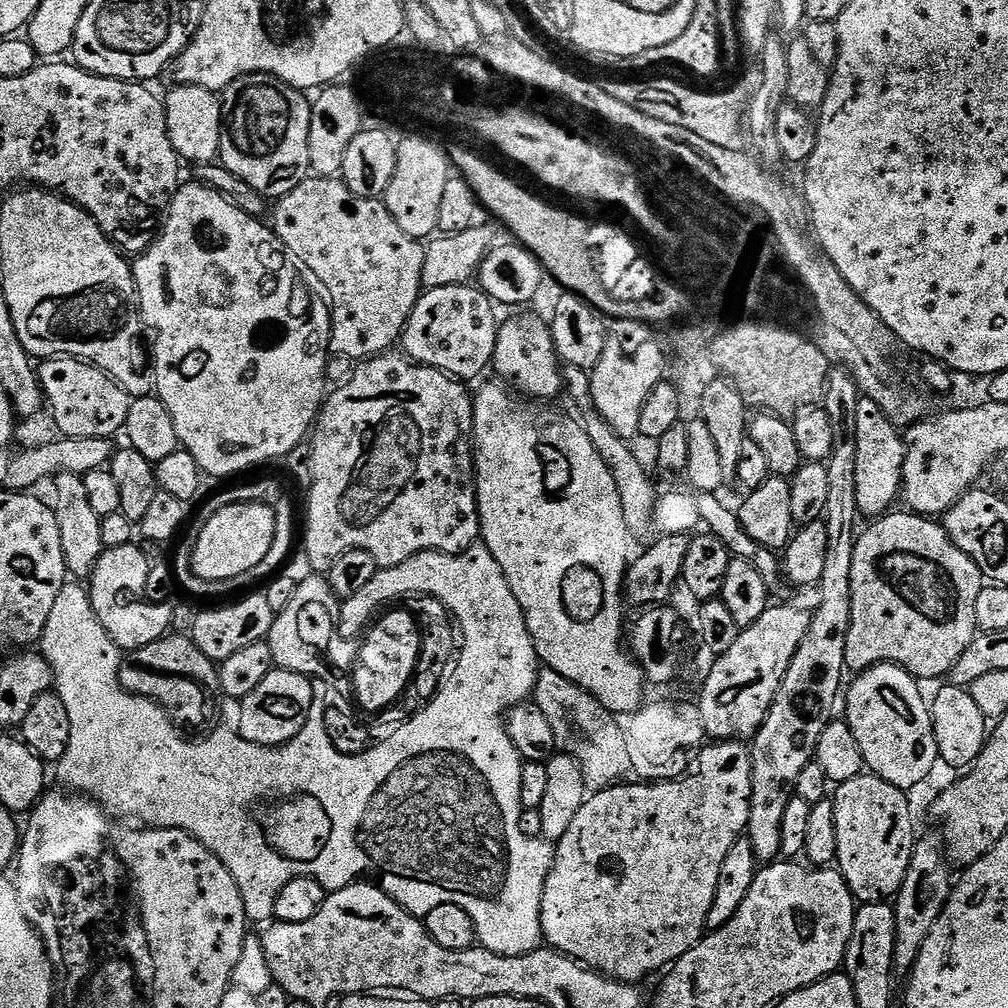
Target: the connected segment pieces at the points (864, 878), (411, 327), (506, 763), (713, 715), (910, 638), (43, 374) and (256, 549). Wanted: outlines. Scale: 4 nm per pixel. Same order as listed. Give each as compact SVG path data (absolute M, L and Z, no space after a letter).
M861 774L858 778L850 778L850 782L839 785L835 789L832 805L834 806L834 826L838 834L838 850L836 851L835 863L840 869L842 878L846 882L846 886L850 886L852 896L860 904L878 904L888 902L899 892L902 882L906 878L906 870L910 866L910 858L912 857L912 845L914 843L914 835L912 836L912 808L908 805L905 789L898 786L890 786L890 782L886 782L882 778L871 774Z
M471 283L427 289L414 306L408 325L404 328L403 355L417 364L424 364L427 368L437 368L447 376L455 376L461 382L472 382L475 376L482 375L484 371L487 373L492 363L494 346L500 329L498 319L496 320L496 311L498 311L497 305L491 298L480 287Z
M474 546L466 550L462 556L448 556L444 552L423 552L393 568L379 569L374 574L374 578L370 578L370 583L364 589L358 590L358 594L354 594L354 598L343 601L338 612L338 632L356 632L356 628L360 628L360 620L364 620L364 612L372 612L372 606L378 600L388 600L388 596L396 596L396 592L412 592L412 588L420 588L420 592L436 592L436 596L444 596L444 600L448 600L448 604L456 608L456 616L464 620L464 632L468 632L468 648L464 648L464 660L460 660L460 672L452 676L452 688L444 689L440 700L436 700L436 704L432 704L432 708L428 708L428 712L424 712L420 720L412 720L412 724L408 724L408 728L404 728L404 732L400 732L396 740L388 740L384 748L378 749L377 752L368 752L368 756L360 756L360 760L344 760L344 756L336 756L336 744L330 732L328 736L328 728L324 725L324 695L327 694L328 688L320 678L312 680L314 702L310 706L306 726L302 726L300 733L289 744L282 744L278 748L267 748L261 744L243 740L239 731L236 730L232 732L212 730L203 738L196 739L182 734L181 729L173 724L167 712L159 704L144 696L135 696L133 692L128 692L122 687L120 684L122 651L109 638L102 622L96 615L93 615L89 589L80 582L65 582L58 594L58 599L54 601L54 606L50 610L50 618L46 618L44 632L38 641L38 648L44 661L52 667L54 691L62 698L62 703L66 706L66 714L70 714L70 742L66 746L66 754L62 754L62 758L55 765L57 778L65 784L61 784L65 789L96 801L113 818L131 818L150 828L177 828L198 838L198 842L202 842L202 846L206 846L206 850L214 853L218 862L222 862L222 866L230 870L242 894L242 902L246 906L249 921L271 921L274 902L282 886L286 886L286 882L299 876L314 878L323 886L325 893L337 892L348 884L354 884L361 878L367 878L390 898L394 898L394 902L402 905L411 916L423 918L430 914L430 910L434 910L434 906L443 904L462 906L462 910L466 910L466 914L470 914L474 922L479 947L490 950L494 954L521 956L534 951L535 948L541 947L544 940L542 890L546 886L546 878L552 869L556 850L549 841L540 836L522 834L522 761L519 750L508 737L506 717L516 705L525 703L535 693L536 676L542 665L536 659L534 642L530 638L530 630L524 621L522 606L518 606L518 598L514 598L514 590L508 587L498 562L483 546Z
M780 604L770 606L748 628L740 629L738 642L726 650L726 654L715 657L711 662L712 669L708 672L708 677L704 680L704 689L700 692L698 703L702 714L702 726L704 727L705 737L713 741L739 740L747 741L760 731L764 725L766 714L782 686L782 678L786 678L786 670L790 670L790 662L802 642L806 638L806 630L812 621L812 612L809 609L795 608L792 604Z
M908 510L896 511L873 519L869 523L872 525L856 537L854 567L850 570L852 613L844 666L849 673L859 674L876 664L896 664L917 681L936 680L951 673L954 662L962 658L962 650L978 635L974 609L986 581L980 567L954 546L943 523Z
M58 356L45 359L38 371L47 407L50 412L52 408L52 420L60 427L61 437L112 438L115 432L119 433L123 429L132 400L100 368L95 368L85 360L75 360L72 356Z
M231 504L206 526L202 526L202 534L192 546L192 573L198 578L218 582L226 578L238 578L238 574L246 574L270 554L270 546L274 546L276 533L276 515L270 506L265 504Z

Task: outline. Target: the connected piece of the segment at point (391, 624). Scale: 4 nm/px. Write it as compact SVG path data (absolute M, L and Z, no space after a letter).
M394 614L380 626L374 626L370 636L366 636L366 644L354 644L354 654L350 706L378 708L388 704L398 690L418 688L418 666L412 666L416 656L416 630L408 616Z

